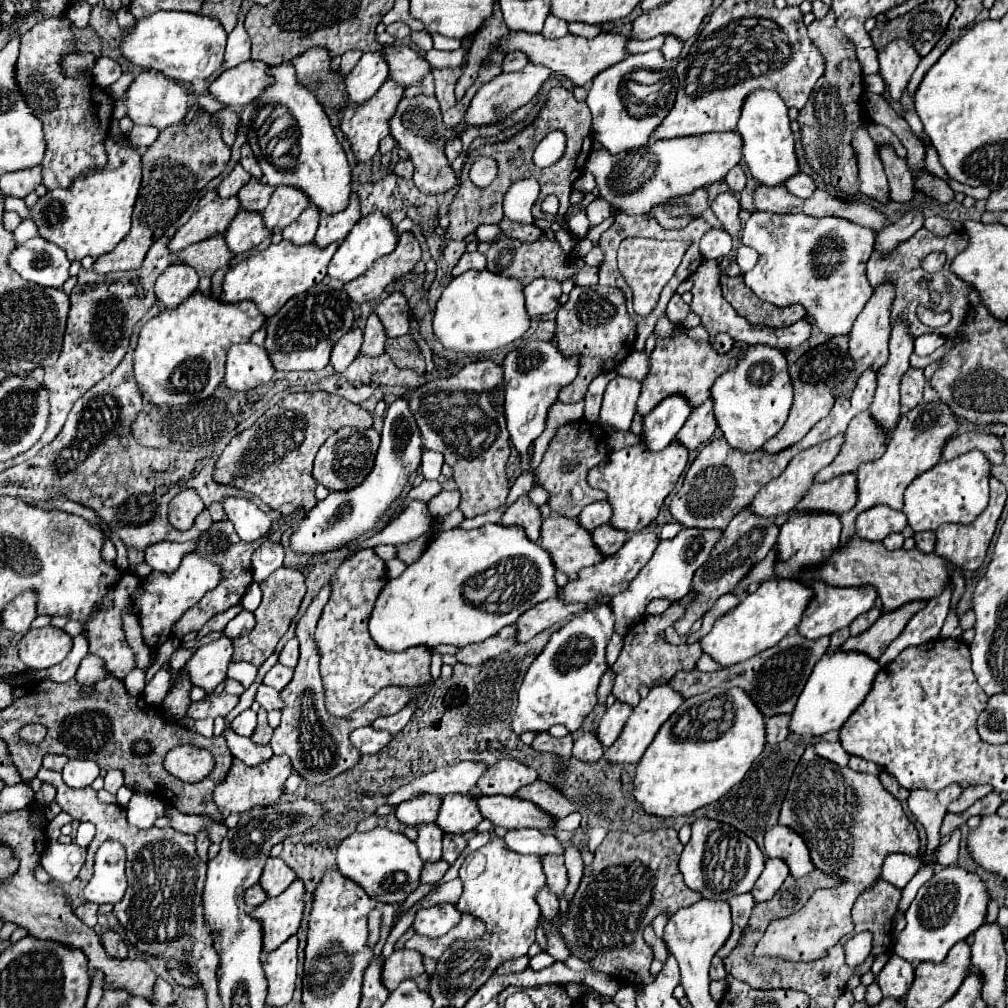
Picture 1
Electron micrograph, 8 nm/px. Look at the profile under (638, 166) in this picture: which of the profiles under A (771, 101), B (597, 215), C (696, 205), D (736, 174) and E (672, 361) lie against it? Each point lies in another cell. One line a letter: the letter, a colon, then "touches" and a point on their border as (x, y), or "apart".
A: touches (741, 142)
B: touches (606, 202)
C: touches (677, 196)
D: touches (729, 170)
E: apart

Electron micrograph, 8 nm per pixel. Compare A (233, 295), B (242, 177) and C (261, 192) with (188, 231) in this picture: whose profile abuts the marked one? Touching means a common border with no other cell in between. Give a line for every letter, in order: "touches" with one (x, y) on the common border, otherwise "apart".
A: apart
B: touches (223, 197)
C: touches (239, 201)

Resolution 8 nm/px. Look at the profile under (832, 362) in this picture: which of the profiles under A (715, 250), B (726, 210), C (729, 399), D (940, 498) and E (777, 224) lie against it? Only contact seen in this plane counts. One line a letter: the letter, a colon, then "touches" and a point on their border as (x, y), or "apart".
A: apart
B: apart
C: touches (790, 407)
D: apart
E: touches (839, 334)

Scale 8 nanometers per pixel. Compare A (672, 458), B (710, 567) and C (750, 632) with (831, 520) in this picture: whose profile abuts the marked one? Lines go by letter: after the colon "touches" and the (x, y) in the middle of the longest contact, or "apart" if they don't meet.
A: apart
B: touches (778, 535)
C: touches (789, 579)

